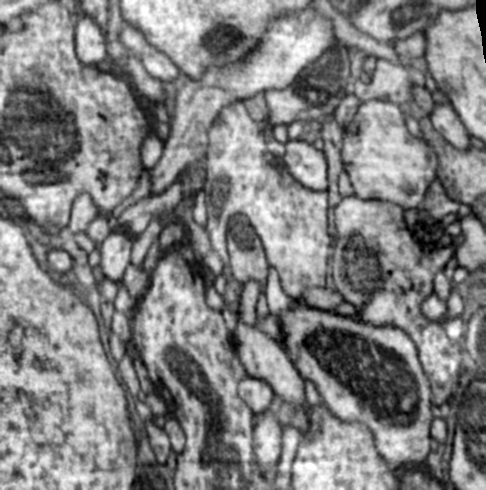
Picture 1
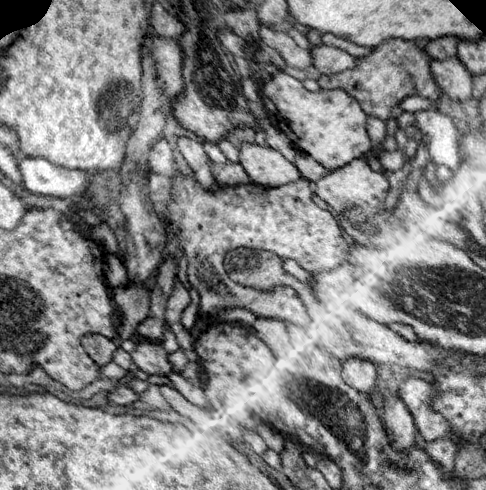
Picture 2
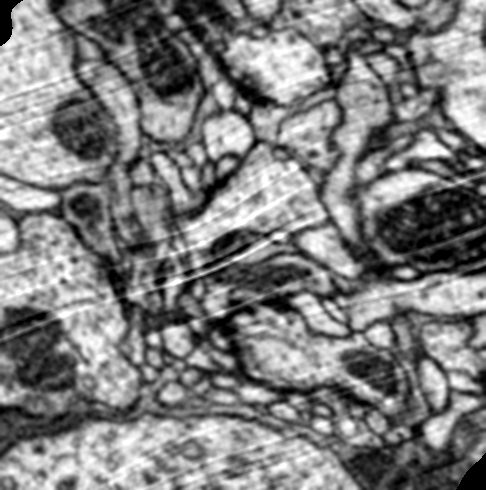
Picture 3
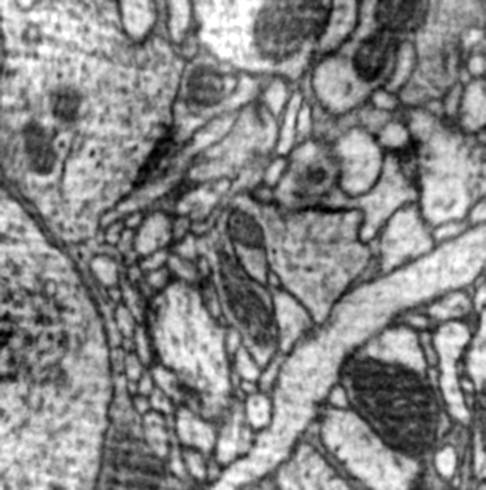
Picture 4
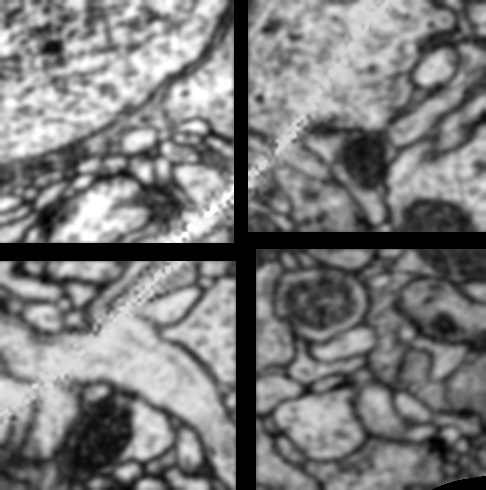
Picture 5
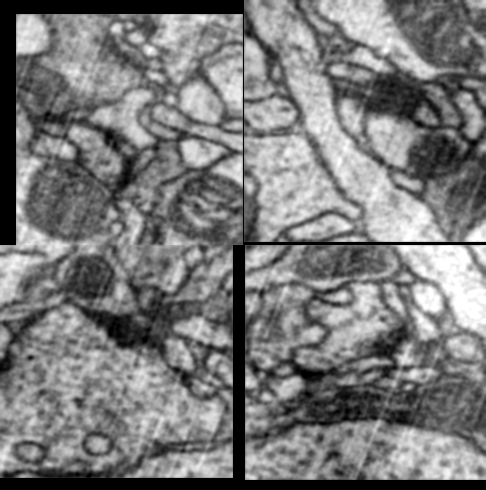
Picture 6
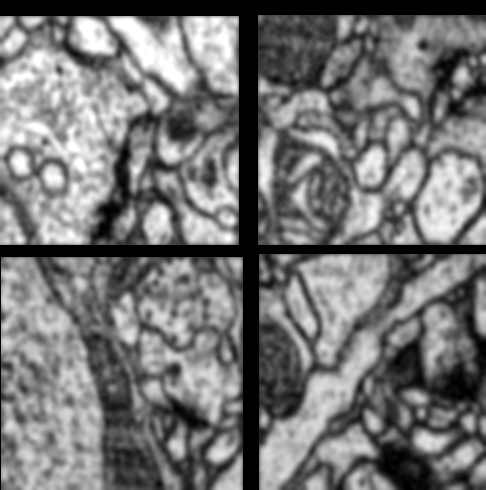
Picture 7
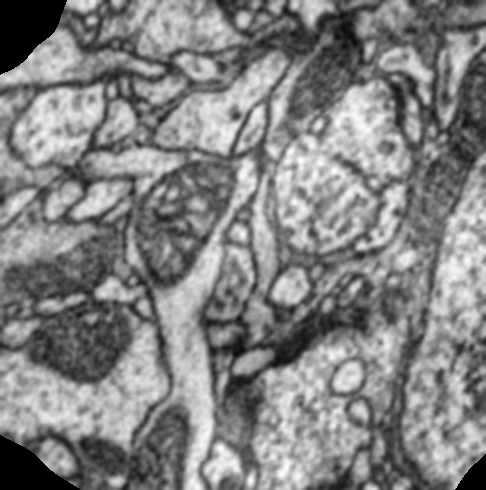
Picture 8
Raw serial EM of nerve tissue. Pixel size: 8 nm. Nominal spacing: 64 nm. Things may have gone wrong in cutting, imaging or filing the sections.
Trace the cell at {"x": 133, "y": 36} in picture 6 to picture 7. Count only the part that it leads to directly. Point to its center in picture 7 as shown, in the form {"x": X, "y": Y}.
{"x": 462, "y": 76}

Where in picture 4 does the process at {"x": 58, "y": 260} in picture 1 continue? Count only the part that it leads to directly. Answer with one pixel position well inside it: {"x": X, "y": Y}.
{"x": 105, "y": 268}

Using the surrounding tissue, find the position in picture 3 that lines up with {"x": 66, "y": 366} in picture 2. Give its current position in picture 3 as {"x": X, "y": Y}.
{"x": 104, "y": 384}

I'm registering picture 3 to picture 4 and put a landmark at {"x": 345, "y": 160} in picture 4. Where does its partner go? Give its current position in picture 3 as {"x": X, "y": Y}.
{"x": 219, "y": 136}

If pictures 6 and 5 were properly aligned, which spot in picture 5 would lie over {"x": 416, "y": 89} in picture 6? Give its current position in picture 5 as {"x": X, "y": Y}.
{"x": 137, "y": 485}

